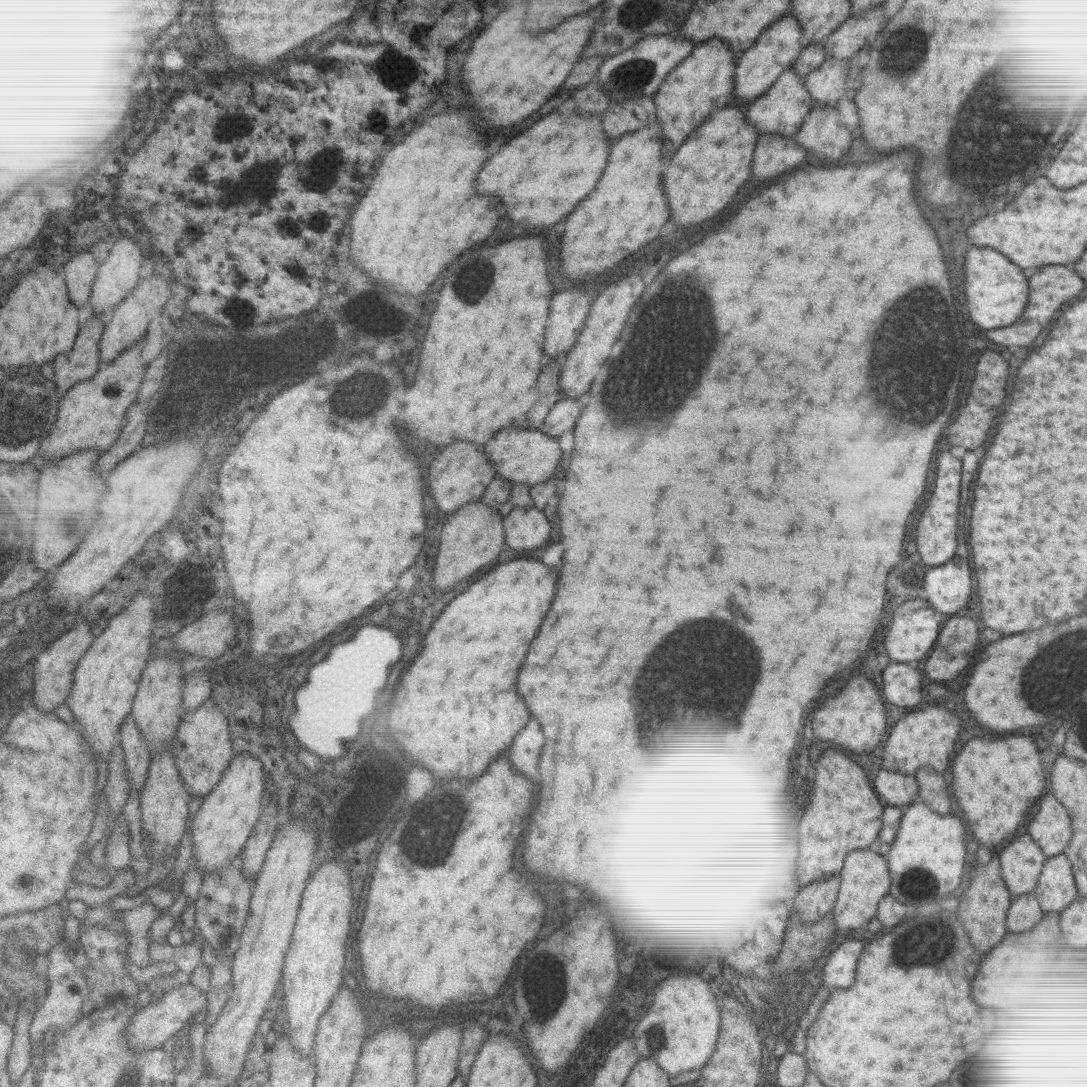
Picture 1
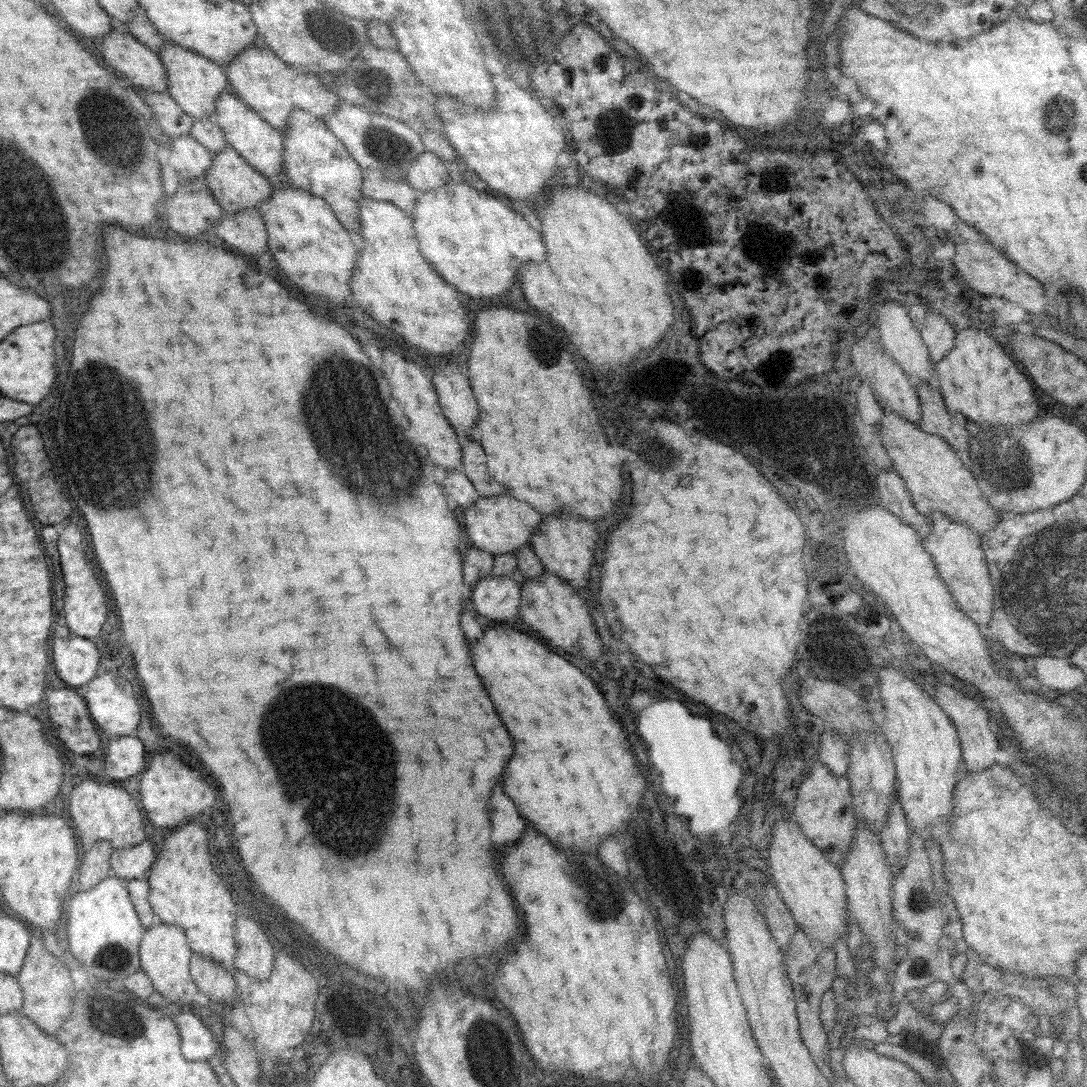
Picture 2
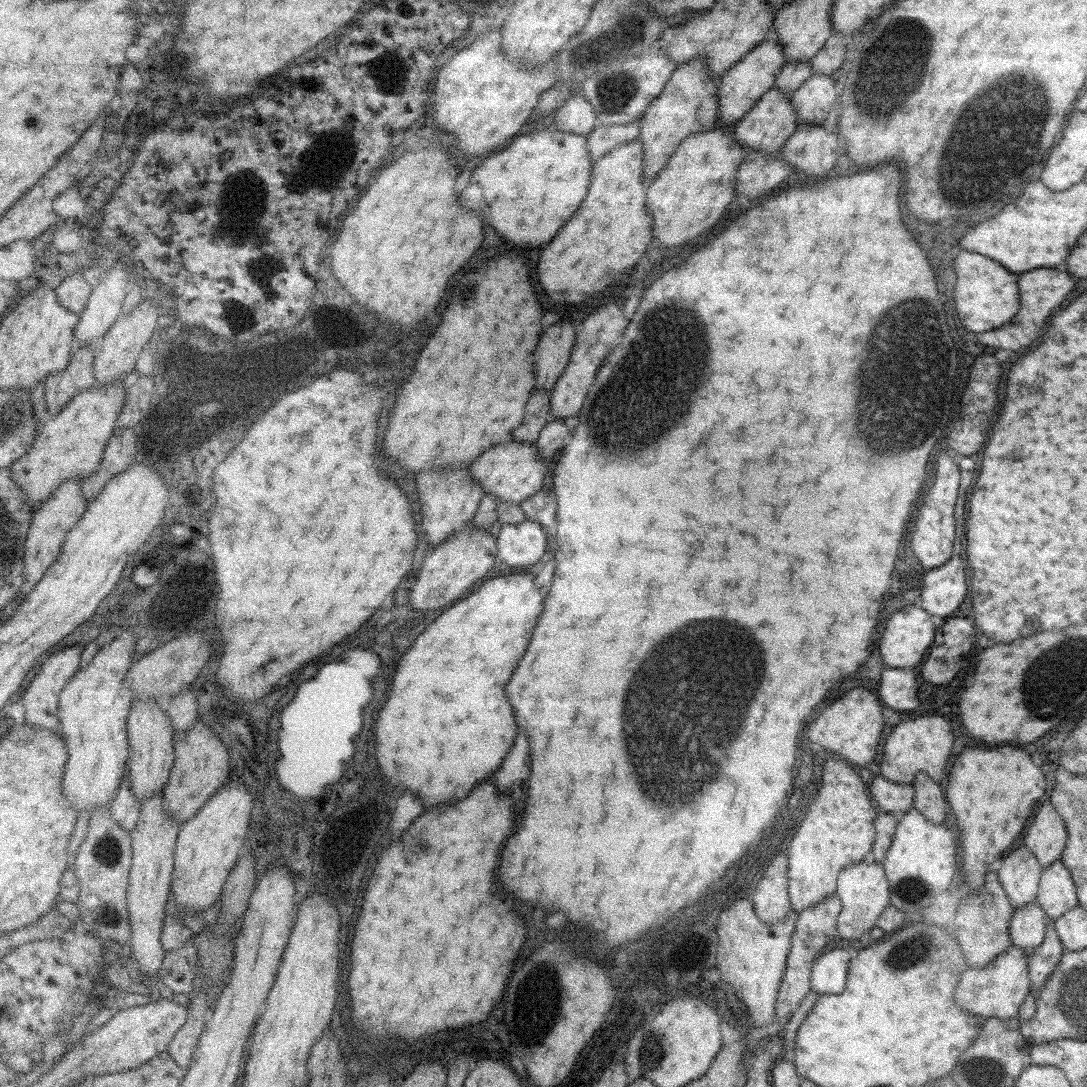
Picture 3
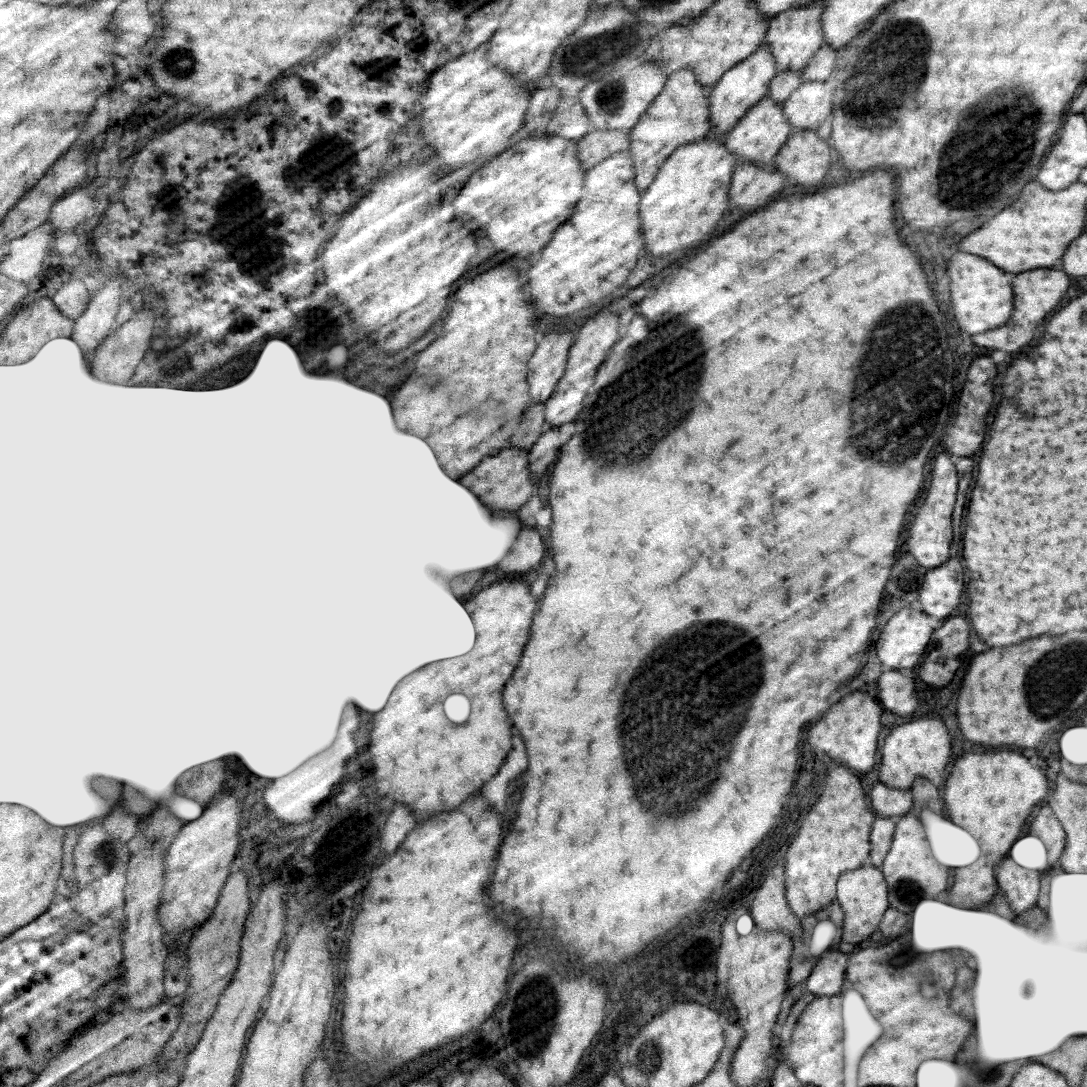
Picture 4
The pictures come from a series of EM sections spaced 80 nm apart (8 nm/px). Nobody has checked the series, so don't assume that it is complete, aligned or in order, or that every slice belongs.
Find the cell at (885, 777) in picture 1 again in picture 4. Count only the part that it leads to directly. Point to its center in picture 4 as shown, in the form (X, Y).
(888, 803)

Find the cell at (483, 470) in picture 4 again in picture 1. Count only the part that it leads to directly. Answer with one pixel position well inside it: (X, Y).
(524, 456)

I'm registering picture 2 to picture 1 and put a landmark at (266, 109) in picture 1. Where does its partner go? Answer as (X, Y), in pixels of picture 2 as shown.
(744, 164)

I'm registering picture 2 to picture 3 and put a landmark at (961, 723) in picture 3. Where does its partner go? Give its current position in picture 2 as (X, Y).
(63, 794)

